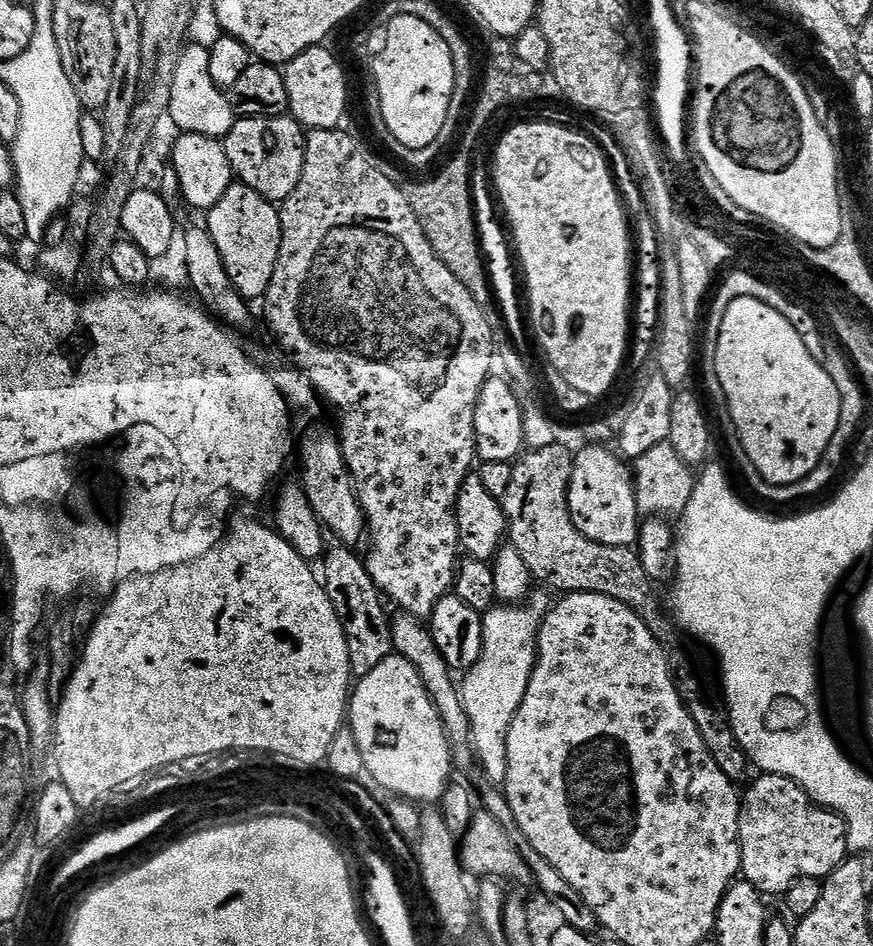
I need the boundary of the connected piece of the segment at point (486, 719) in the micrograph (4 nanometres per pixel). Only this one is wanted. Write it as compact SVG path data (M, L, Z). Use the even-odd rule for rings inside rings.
M535 596L519 606L494 606L483 613L482 658L462 676L464 709L472 727L474 756L489 776L485 777L496 786L503 785L506 778L506 738L510 722L522 698L526 698L526 686L536 665L540 624L546 615L546 603L542 597Z

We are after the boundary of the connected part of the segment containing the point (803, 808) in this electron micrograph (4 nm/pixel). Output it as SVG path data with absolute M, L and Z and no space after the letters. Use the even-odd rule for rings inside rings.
M757 775L757 780L743 793L740 801L740 870L743 879L765 897L783 897L800 879L827 878L849 855L848 827L836 812L815 804L796 784L785 776Z

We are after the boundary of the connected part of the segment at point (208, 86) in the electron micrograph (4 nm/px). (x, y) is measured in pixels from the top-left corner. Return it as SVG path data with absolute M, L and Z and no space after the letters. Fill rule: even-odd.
M192 42L184 48L178 60L174 75L174 88L171 91L168 110L170 120L180 127L181 133L202 134L206 138L223 141L237 122L236 111L228 101L225 89L219 88L210 78L210 54L208 48L199 42Z

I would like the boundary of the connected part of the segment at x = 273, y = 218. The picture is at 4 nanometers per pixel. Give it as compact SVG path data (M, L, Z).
M234 182L226 194L222 194L220 201L207 209L206 216L208 233L214 238L214 246L218 246L218 254L222 254L230 282L234 282L240 295L245 298L263 297L279 258L280 213L277 205L250 190L250 186Z

